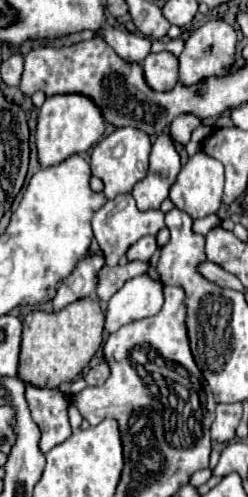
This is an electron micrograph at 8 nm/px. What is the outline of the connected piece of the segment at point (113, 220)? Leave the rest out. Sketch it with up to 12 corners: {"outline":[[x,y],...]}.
{"outline":[[132,193],[92,217],[94,237],[116,265],[132,243],[164,227],[160,209],[140,211]]}

